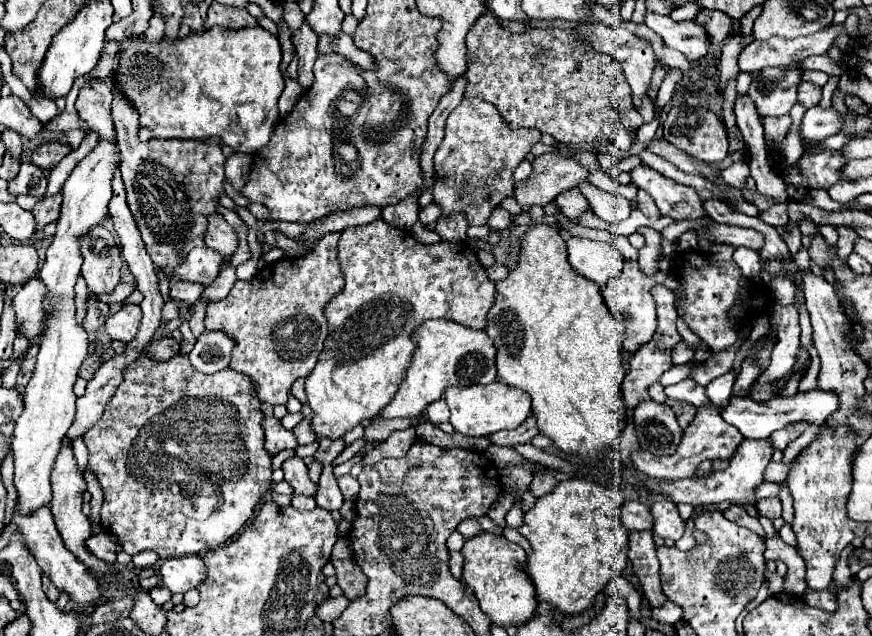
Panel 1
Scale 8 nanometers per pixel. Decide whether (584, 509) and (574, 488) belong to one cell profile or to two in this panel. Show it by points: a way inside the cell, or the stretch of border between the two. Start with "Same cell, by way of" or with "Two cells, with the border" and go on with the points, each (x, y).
Same cell, by way of (580, 489)

